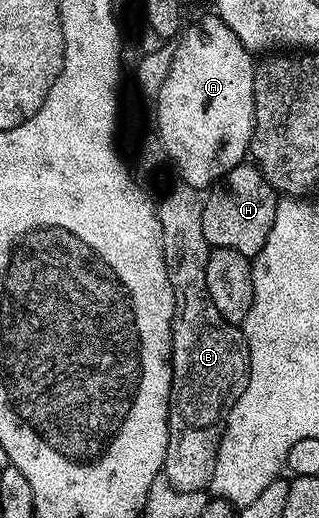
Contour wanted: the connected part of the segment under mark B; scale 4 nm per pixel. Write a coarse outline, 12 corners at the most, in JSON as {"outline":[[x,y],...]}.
{"outline":[[201,191],[158,202],[176,297],[162,473],[211,487],[246,392],[243,329],[204,286]]}

